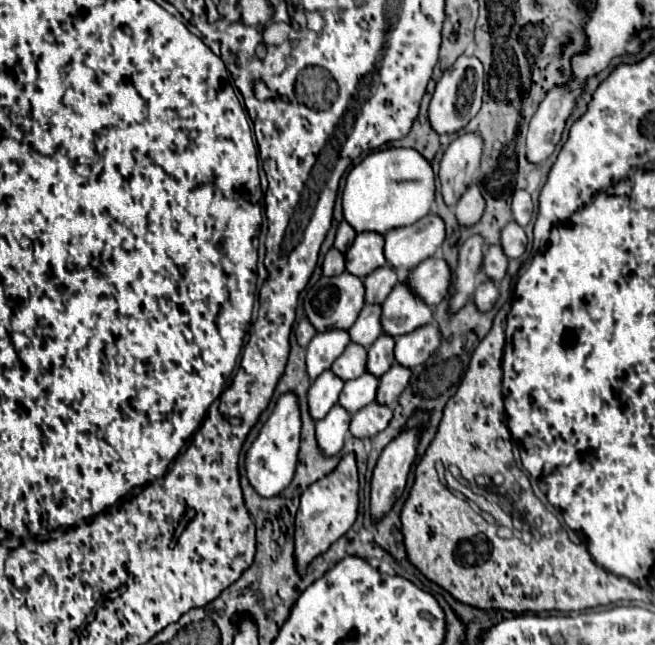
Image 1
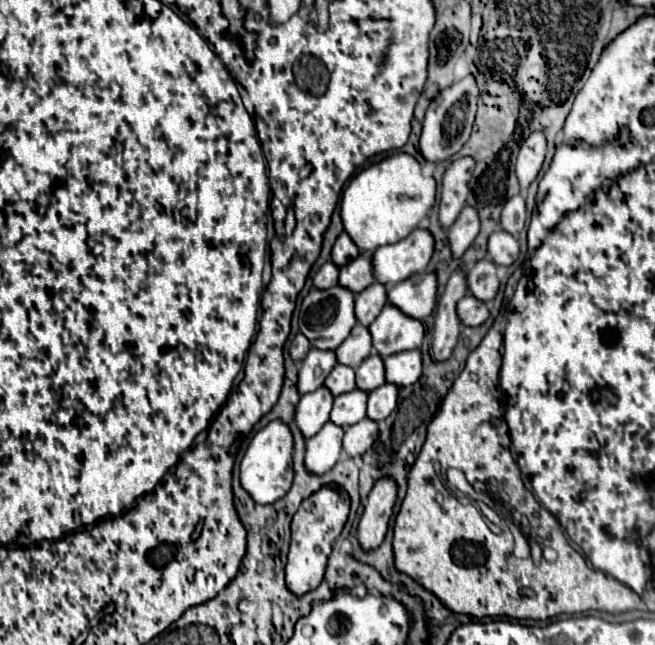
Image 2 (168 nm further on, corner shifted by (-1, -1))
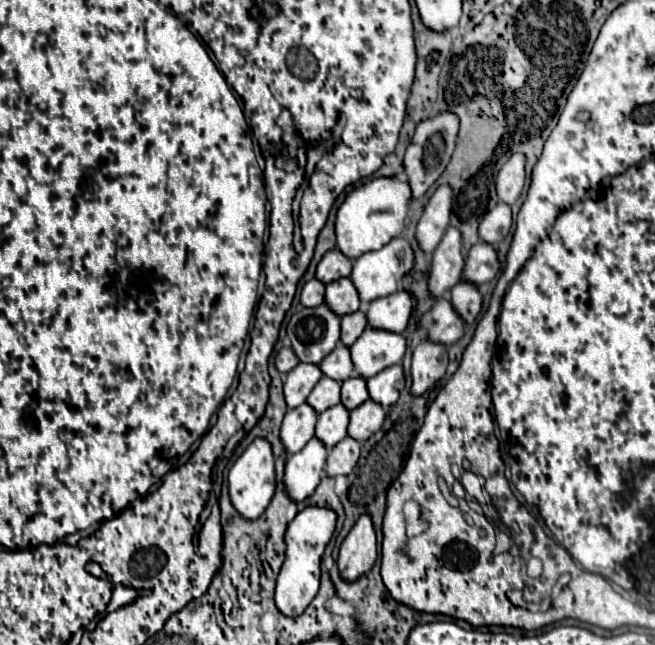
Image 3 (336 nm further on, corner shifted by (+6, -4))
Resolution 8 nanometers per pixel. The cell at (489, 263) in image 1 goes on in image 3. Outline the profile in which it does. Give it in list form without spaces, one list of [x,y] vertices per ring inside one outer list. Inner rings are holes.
[[[459,282],[451,288],[451,304],[465,324],[473,324],[477,314],[481,312],[481,294],[477,286],[471,286],[469,282]]]

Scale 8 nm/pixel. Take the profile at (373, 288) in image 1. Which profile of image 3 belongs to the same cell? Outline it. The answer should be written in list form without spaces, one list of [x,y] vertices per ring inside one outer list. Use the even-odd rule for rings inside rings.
[[[363,312],[343,316],[341,318],[341,344],[349,348],[363,334],[365,326],[367,326],[367,320]]]

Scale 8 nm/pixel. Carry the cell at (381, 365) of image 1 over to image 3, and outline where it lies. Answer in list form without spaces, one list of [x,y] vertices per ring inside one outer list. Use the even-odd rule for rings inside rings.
[[[349,378],[341,384],[341,404],[347,410],[353,410],[357,406],[361,406],[365,400],[369,398],[367,394],[367,386],[363,382],[363,378]]]

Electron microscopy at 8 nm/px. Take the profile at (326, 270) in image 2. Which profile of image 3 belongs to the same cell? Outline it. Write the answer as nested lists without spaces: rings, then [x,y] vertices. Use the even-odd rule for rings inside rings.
[[[313,278],[313,280],[309,280],[309,282],[303,286],[301,296],[299,296],[299,302],[301,302],[305,308],[315,308],[315,306],[323,304],[323,290],[325,290],[325,286],[323,286],[317,278]]]

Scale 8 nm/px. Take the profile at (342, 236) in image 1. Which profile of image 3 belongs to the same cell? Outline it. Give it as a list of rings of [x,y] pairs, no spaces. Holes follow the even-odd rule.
[[[333,248],[319,262],[315,278],[319,282],[323,282],[323,284],[329,284],[329,282],[335,282],[339,278],[345,278],[349,274],[351,274],[351,260],[343,258],[343,254],[337,248]]]

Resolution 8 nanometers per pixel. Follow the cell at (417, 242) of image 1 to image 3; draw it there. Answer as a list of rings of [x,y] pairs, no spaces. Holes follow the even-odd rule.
[[[393,238],[383,248],[359,256],[353,266],[355,268],[351,270],[349,278],[351,278],[351,282],[353,282],[353,286],[359,294],[359,300],[361,302],[371,302],[375,298],[383,298],[383,296],[389,296],[389,294],[397,292],[399,280],[413,268],[413,250],[411,250],[409,242],[405,238]]]

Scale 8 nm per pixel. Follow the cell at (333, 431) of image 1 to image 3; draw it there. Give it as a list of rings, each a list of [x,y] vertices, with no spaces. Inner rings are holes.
[[[311,438],[311,442],[307,442],[307,446],[299,454],[291,454],[287,458],[283,482],[287,496],[293,502],[303,502],[313,494],[323,476],[325,460],[327,450],[317,438]]]

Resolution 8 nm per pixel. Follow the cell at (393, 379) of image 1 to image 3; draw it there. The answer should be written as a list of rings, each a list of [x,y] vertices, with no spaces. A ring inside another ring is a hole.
[[[367,400],[367,402],[363,402],[363,406],[355,408],[349,414],[347,436],[351,436],[353,440],[363,444],[383,426],[383,420],[385,420],[383,406],[375,406],[375,402]]]

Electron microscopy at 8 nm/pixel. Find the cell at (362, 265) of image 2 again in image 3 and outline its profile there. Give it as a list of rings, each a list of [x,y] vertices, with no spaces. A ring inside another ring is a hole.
[[[341,278],[339,282],[331,282],[325,286],[325,304],[337,314],[353,314],[359,310],[359,296],[355,294],[355,286],[351,286],[349,278]]]

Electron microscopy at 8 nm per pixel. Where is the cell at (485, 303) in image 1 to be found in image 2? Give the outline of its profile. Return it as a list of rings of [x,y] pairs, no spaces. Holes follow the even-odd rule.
[[[470,293],[458,303],[458,317],[464,325],[470,325],[470,327],[482,325],[488,319],[488,315],[490,315],[490,311],[488,311],[486,303],[476,299]]]

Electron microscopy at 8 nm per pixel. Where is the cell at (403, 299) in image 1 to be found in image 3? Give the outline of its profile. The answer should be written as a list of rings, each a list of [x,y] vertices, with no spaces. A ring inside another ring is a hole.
[[[365,330],[349,352],[357,376],[367,380],[393,364],[401,364],[405,338],[401,334],[387,334],[385,330]]]

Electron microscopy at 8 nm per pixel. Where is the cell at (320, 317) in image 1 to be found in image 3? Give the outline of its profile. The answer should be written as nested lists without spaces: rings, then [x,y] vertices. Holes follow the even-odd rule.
[[[325,304],[317,308],[299,308],[299,312],[295,312],[287,324],[287,336],[291,340],[295,356],[301,362],[319,364],[339,342],[339,318],[335,318],[335,314],[331,314],[331,310],[327,310]]]

